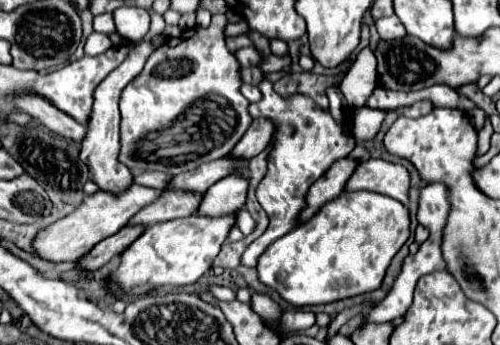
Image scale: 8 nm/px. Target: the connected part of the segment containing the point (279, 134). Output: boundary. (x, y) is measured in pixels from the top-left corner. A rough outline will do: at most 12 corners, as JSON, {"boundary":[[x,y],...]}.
{"boundary":[[268,79],[250,115],[276,123],[268,173],[256,189],[266,247],[298,225],[310,185],[354,139],[306,95],[280,99]]}

